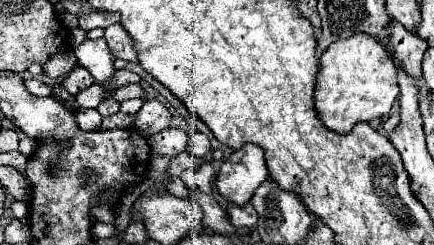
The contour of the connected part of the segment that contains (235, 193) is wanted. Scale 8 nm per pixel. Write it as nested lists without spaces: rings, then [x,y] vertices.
[[[246,144],[222,164],[216,178],[216,188],[228,202],[244,206],[250,202],[266,176],[268,170],[264,164],[264,152],[258,146]]]

